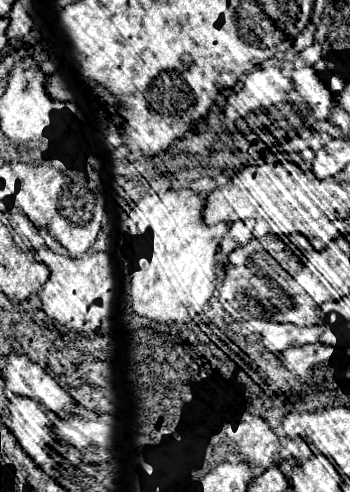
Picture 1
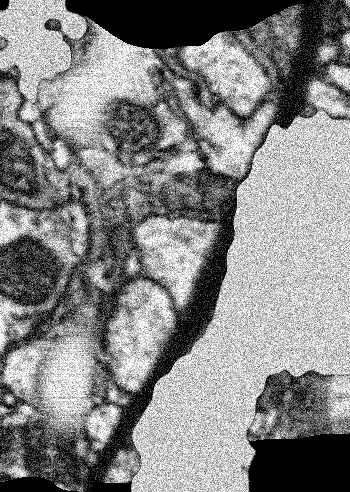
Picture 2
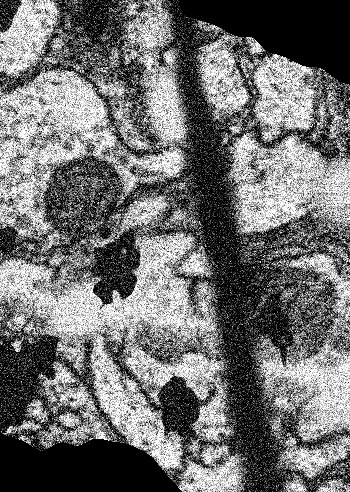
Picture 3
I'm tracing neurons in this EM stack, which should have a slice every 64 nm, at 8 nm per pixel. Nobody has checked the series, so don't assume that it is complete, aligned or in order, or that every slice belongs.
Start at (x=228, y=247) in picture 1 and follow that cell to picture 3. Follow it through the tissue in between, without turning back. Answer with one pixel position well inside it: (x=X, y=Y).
(x=207, y=293)

